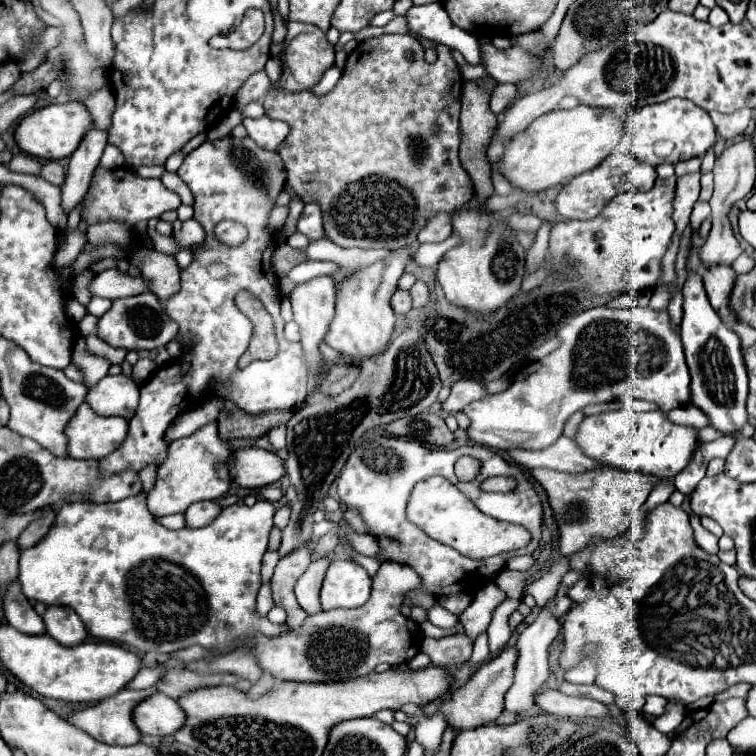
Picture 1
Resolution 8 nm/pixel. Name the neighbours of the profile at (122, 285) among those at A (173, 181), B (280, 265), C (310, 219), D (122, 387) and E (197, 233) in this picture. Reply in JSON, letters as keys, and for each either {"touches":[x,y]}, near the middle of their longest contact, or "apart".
{"A":"apart","B":"apart","C":"apart","D":"apart","E":"apart"}

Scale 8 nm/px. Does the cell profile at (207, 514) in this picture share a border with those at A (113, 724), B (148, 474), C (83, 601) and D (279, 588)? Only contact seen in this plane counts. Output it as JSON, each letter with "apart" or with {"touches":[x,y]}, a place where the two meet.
{"A":"apart","B":"apart","C":{"touches":[207,524]},"D":"apart"}

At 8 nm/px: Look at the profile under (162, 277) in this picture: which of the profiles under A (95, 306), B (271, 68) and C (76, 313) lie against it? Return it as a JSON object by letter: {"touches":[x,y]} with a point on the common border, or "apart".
{"A":"apart","B":"apart","C":"apart"}

